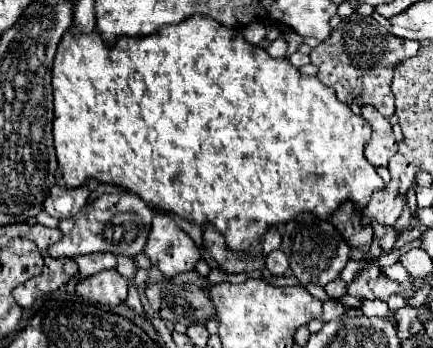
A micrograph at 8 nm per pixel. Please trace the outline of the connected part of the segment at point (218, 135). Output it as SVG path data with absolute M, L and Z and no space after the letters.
M191 17L177 25L165 25L157 33L147 37L121 37L115 47L107 47L97 31L87 35L65 33L57 47L53 63L53 97L55 97L53 119L55 153L59 169L63 173L63 181L69 187L81 187L89 179L119 185L127 193L139 195L157 213L173 213L197 225L211 223L225 237L227 249L239 253L241 259L265 261L261 239L271 227L287 223L303 211L309 211L315 219L325 221L345 201L351 201L355 205L355 211L363 211L371 195L385 187L383 179L375 173L375 167L363 155L363 147L371 137L371 125L367 125L367 121L361 115L355 115L345 103L341 103L331 87L325 87L315 77L301 75L287 59L267 57L267 53L263 53L261 47L247 43L239 31L227 29L217 21L211 21L209 17Z

